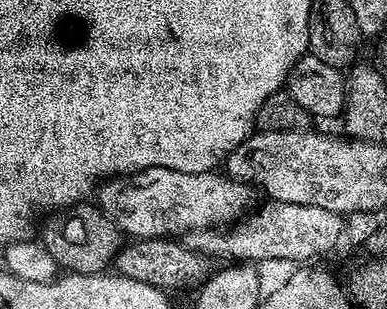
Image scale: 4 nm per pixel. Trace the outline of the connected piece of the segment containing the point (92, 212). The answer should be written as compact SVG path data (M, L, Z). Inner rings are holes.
M80 204L55 212L43 226L41 241L49 248L49 256L64 271L73 274L101 274L114 263L125 242L125 235L108 214L103 213L98 205Z

